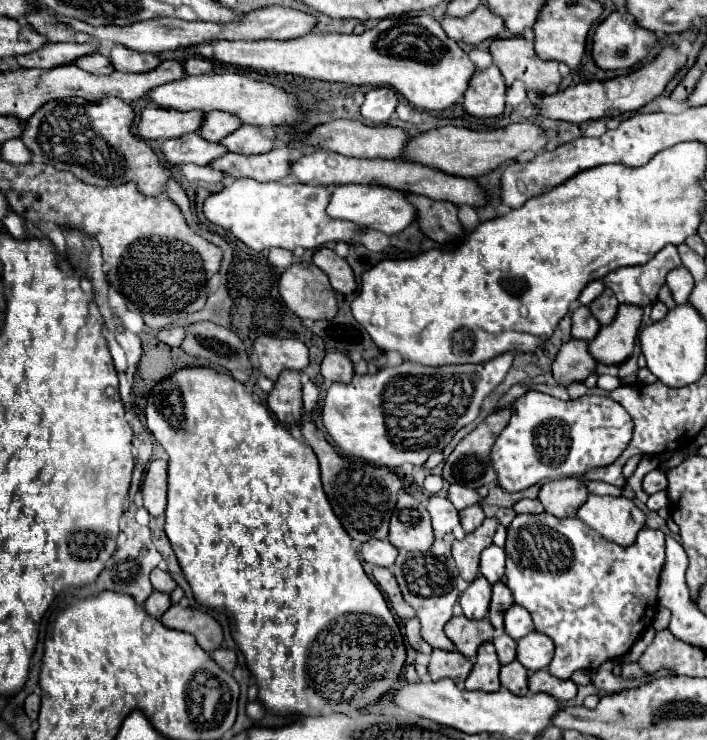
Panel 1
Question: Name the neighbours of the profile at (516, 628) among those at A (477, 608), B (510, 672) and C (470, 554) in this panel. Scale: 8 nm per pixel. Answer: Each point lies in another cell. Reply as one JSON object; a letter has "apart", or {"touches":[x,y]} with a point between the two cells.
{"A":"apart","B":"apart","C":"apart"}

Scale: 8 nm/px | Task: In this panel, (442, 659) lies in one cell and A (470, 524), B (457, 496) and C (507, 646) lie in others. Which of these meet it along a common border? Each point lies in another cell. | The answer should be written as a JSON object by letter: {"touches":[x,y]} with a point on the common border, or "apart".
{"A":"apart","B":"apart","C":"apart"}

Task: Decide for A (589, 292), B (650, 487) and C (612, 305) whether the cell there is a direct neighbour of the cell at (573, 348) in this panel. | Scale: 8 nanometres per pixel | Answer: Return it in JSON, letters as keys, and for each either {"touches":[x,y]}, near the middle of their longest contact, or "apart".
{"A":"apart","B":"apart","C":"apart"}

